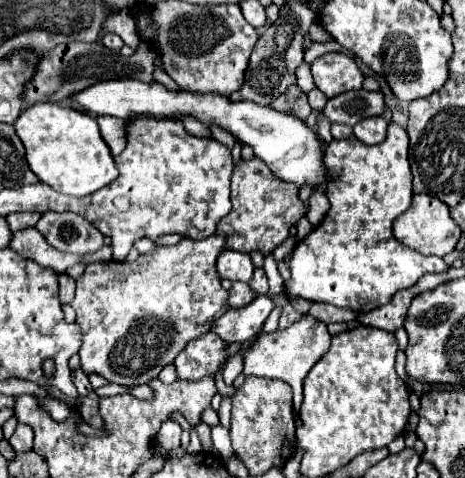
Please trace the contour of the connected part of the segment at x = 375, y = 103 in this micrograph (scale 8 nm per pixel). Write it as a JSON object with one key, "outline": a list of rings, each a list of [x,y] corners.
{"outline":[[[366,89],[358,91],[344,91],[324,105],[324,117],[330,119],[330,123],[344,123],[344,125],[356,125],[358,121],[374,115],[384,113],[384,97],[382,93],[372,93]]]}

